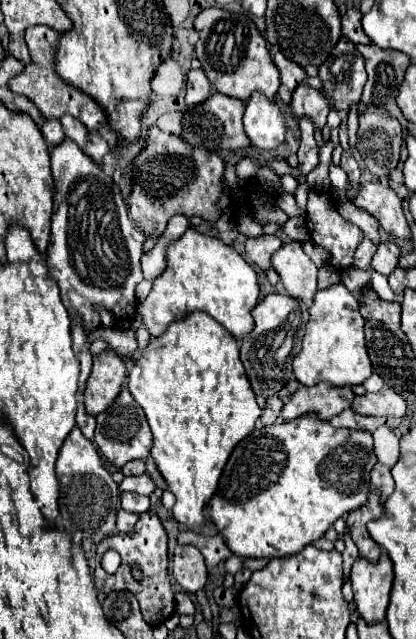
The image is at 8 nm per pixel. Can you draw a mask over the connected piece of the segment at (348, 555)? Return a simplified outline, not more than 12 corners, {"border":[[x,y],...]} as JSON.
{"border":[[348,529],[344,531],[346,549],[344,579],[350,577],[350,567],[358,559],[358,549],[354,545]]}

